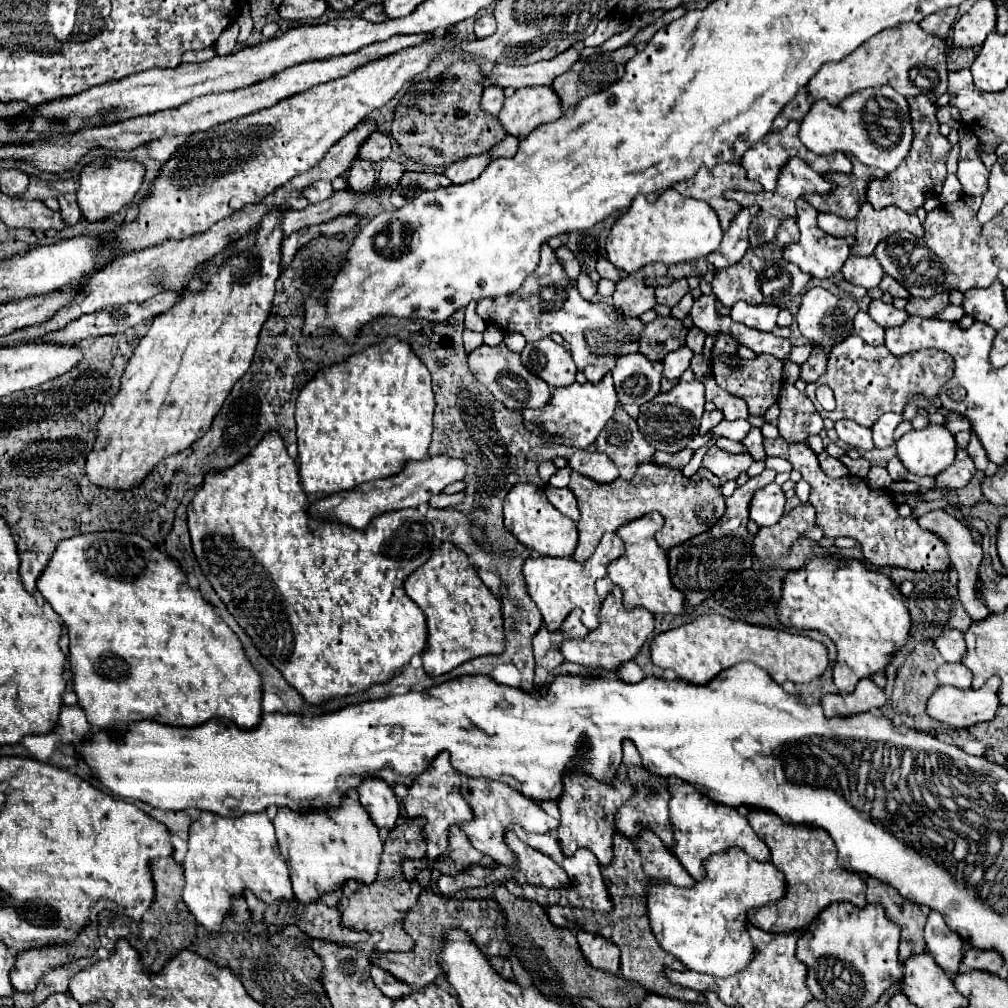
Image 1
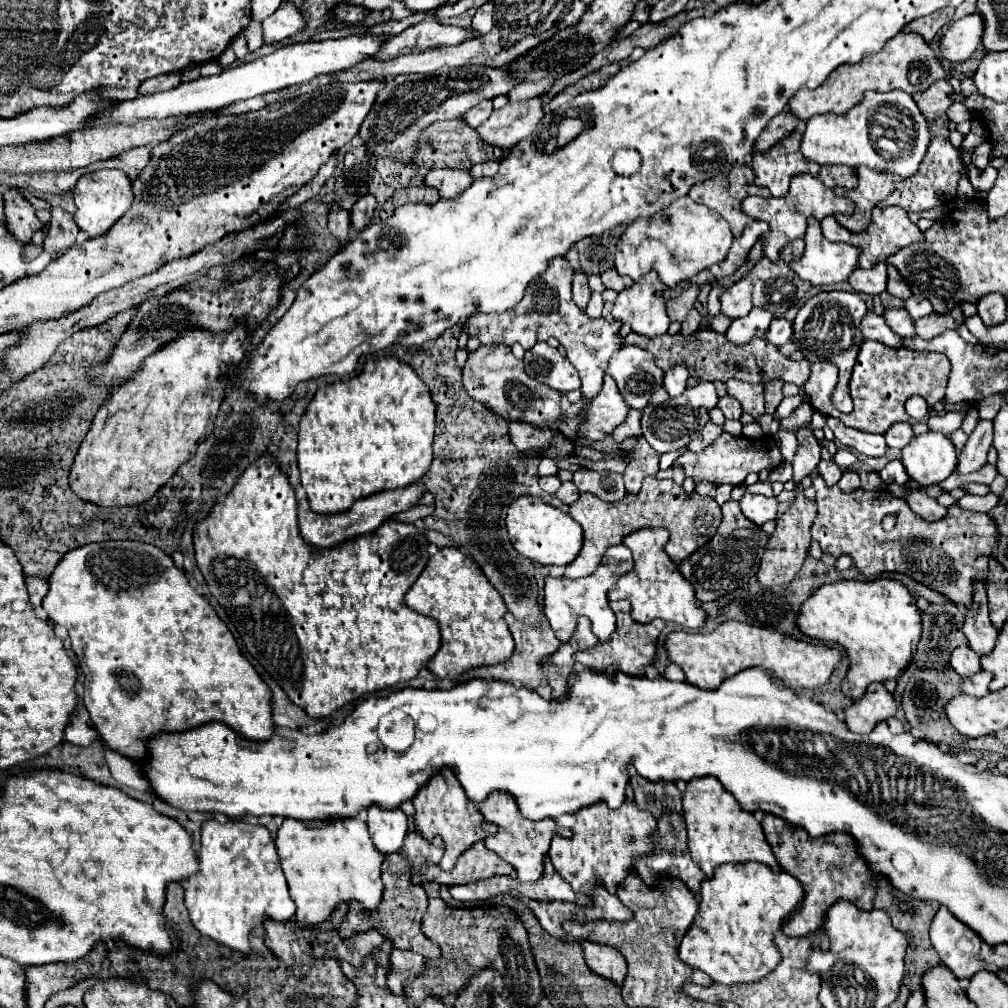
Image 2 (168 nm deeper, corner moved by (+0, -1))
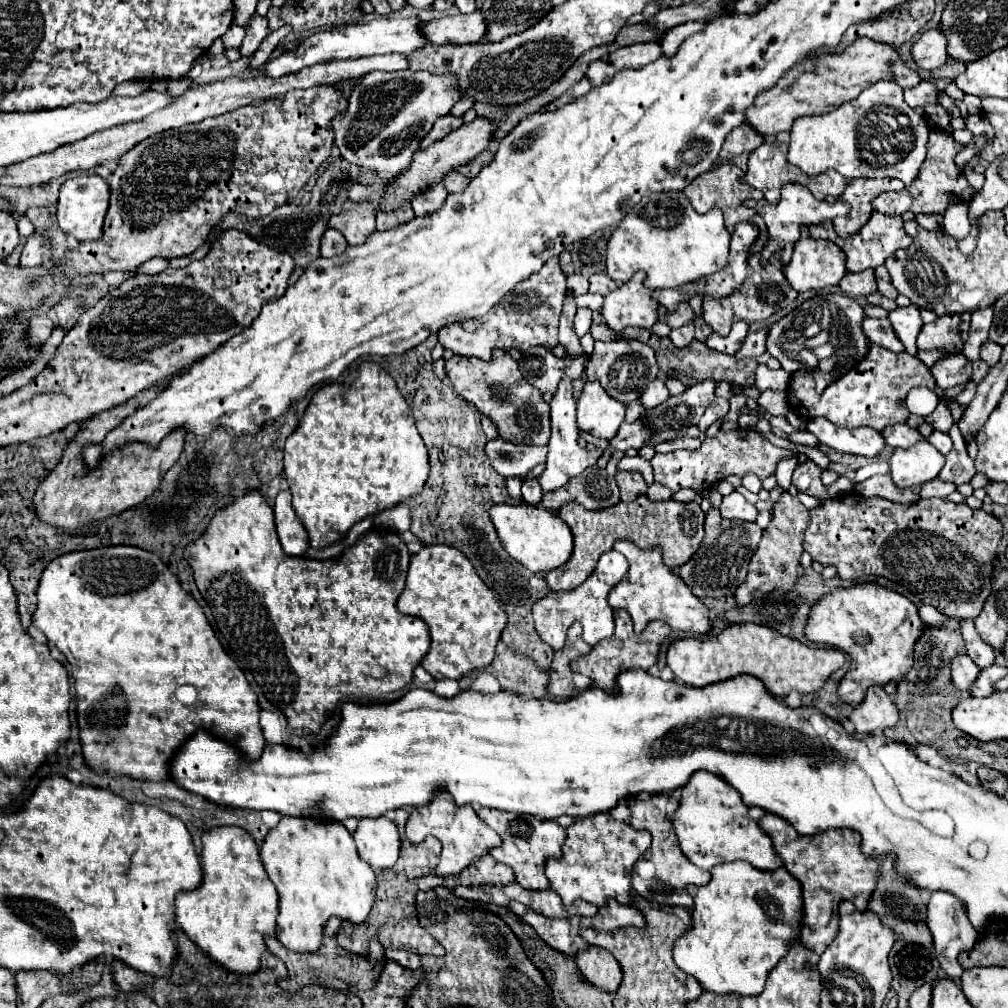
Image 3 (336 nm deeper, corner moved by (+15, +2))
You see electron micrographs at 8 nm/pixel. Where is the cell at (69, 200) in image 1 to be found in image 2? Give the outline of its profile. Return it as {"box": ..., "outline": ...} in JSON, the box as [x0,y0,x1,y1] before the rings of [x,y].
{"box":[44,207,78,253],"outline":[[[54,207],[48,235],[44,239],[44,249],[50,253],[64,253],[68,247],[72,247],[76,235],[78,235],[78,225],[74,217],[68,211]]]}

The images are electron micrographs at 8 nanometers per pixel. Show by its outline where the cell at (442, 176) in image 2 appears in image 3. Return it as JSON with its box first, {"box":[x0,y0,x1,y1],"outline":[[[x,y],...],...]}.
{"box":[411,182,447,216],"outline":[[[443,182],[435,184],[429,192],[421,192],[411,202],[411,206],[415,210],[415,216],[429,216],[429,214],[437,212],[441,208],[441,204],[445,202],[445,198],[447,198],[447,190],[445,190]]]}

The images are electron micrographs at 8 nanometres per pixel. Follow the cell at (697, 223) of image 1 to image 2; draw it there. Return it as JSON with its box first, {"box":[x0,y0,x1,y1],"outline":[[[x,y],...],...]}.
{"box":[614,197,734,287],"outline":[[[680,197],[672,201],[672,205],[664,211],[648,219],[634,219],[626,227],[618,239],[614,265],[622,277],[630,277],[632,281],[638,281],[648,271],[656,271],[660,279],[670,287],[690,279],[710,265],[720,263],[726,257],[732,239],[734,237],[728,223],[716,211],[694,203],[690,197]]]}

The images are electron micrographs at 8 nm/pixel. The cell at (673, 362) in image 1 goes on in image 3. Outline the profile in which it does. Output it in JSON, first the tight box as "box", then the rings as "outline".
{"box":[641,378,669,410],"outline":[[[657,378],[657,380],[653,380],[651,384],[649,384],[649,388],[641,394],[641,406],[645,408],[645,410],[649,410],[649,408],[655,408],[655,406],[659,406],[661,402],[665,402],[669,398],[669,392],[667,392],[667,388],[665,388],[665,384],[663,384],[663,380],[661,378]]]}

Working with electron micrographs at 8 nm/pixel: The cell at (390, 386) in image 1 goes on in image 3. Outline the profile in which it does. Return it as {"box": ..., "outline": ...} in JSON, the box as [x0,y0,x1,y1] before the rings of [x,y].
{"box":[285,362,429,548],"outline":[[[363,362],[359,374],[343,384],[317,390],[297,430],[285,444],[285,476],[293,494],[293,508],[309,534],[311,548],[337,544],[353,524],[417,496],[429,478],[427,448],[395,380],[375,362]]]}

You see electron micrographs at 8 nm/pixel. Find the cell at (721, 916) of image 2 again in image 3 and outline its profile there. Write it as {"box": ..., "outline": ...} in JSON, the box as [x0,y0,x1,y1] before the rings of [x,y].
{"box":[673,862,803,996],"outline":[[[745,862],[719,864],[713,870],[713,878],[705,886],[689,886],[689,892],[695,900],[693,908],[693,928],[681,936],[675,944],[673,956],[675,964],[699,980],[703,990],[727,996],[759,996],[763,992],[769,972],[777,962],[789,952],[791,944],[799,940],[801,920],[803,920],[803,894],[801,884],[785,868],[761,872]]]}

